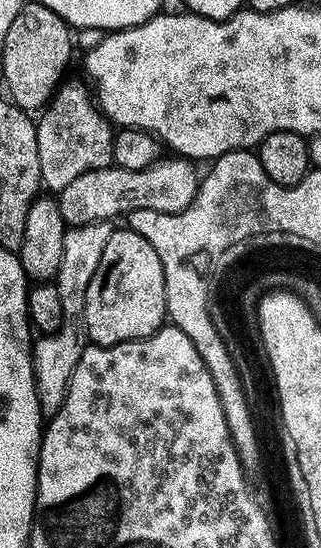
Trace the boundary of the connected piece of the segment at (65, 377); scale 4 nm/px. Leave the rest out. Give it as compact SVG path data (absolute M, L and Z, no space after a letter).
M107 221L91 222L89 226L74 226L64 231L62 264L54 279L58 296L62 296L64 323L53 334L37 337L32 343L32 371L36 377L36 395L40 401L41 415L51 416L62 408L70 388L70 376L74 376L74 368L78 368L78 360L82 360L82 352L89 345L81 321L86 304L86 288L90 288L94 272L98 272L98 260L102 260L102 251L106 249L106 240L110 240L113 229L113 223Z

